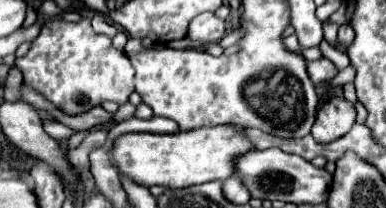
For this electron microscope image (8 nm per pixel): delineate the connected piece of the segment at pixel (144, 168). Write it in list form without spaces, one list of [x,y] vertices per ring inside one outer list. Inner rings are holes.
[[[217,125],[203,127],[193,131],[177,131],[177,133],[127,133],[115,139],[111,147],[113,165],[131,177],[135,183],[151,187],[165,185],[171,189],[181,189],[189,185],[209,183],[209,181],[225,181],[235,175],[235,161],[245,151],[253,151],[253,143],[247,139],[245,129],[239,125]]]

